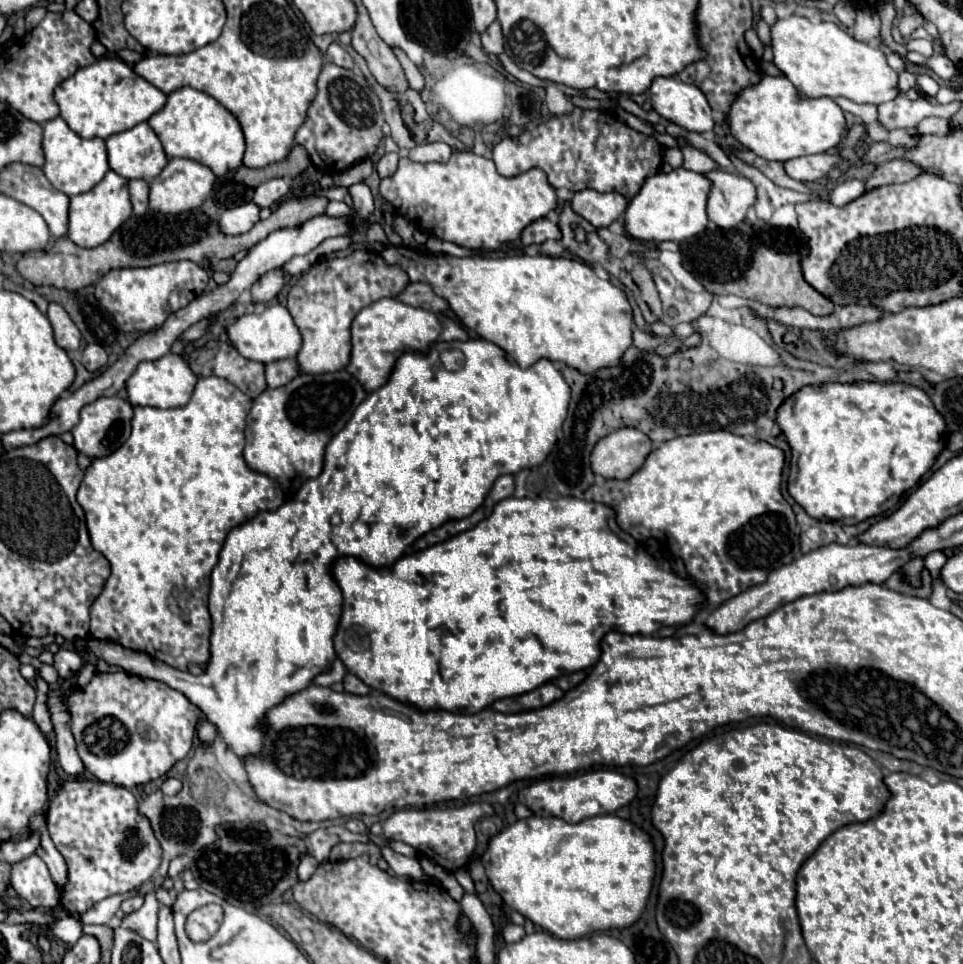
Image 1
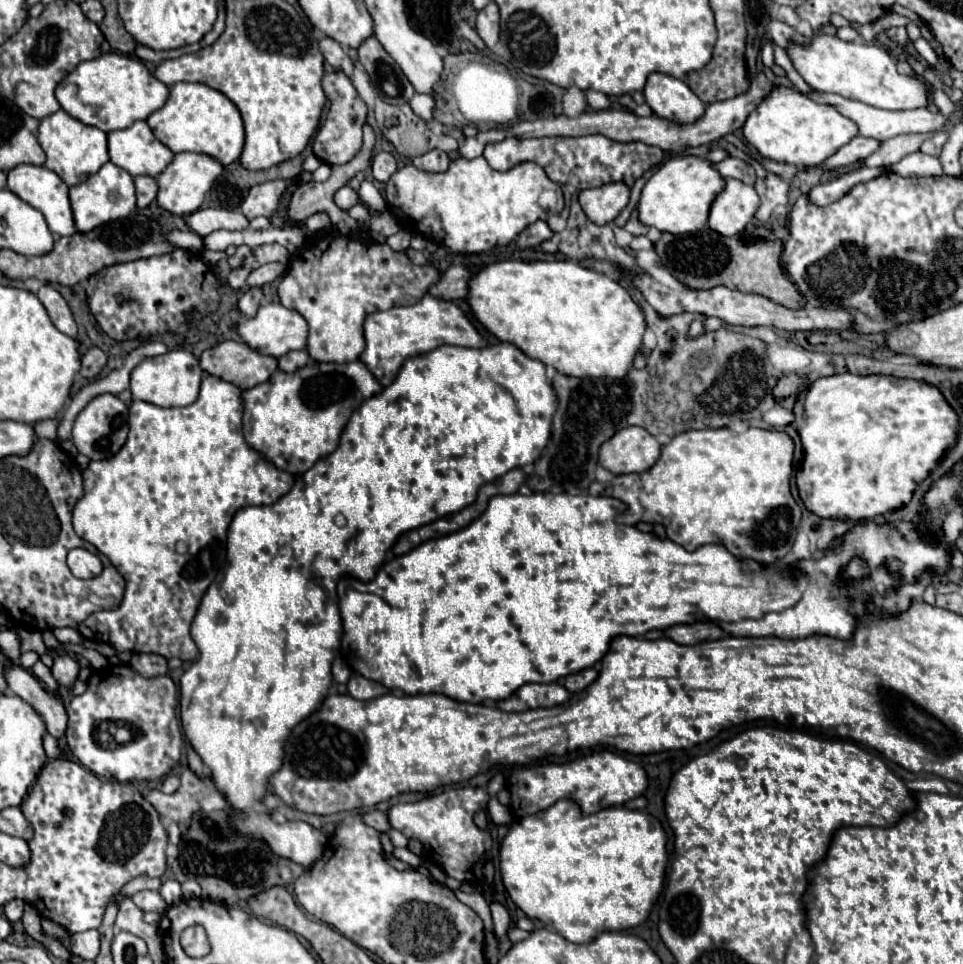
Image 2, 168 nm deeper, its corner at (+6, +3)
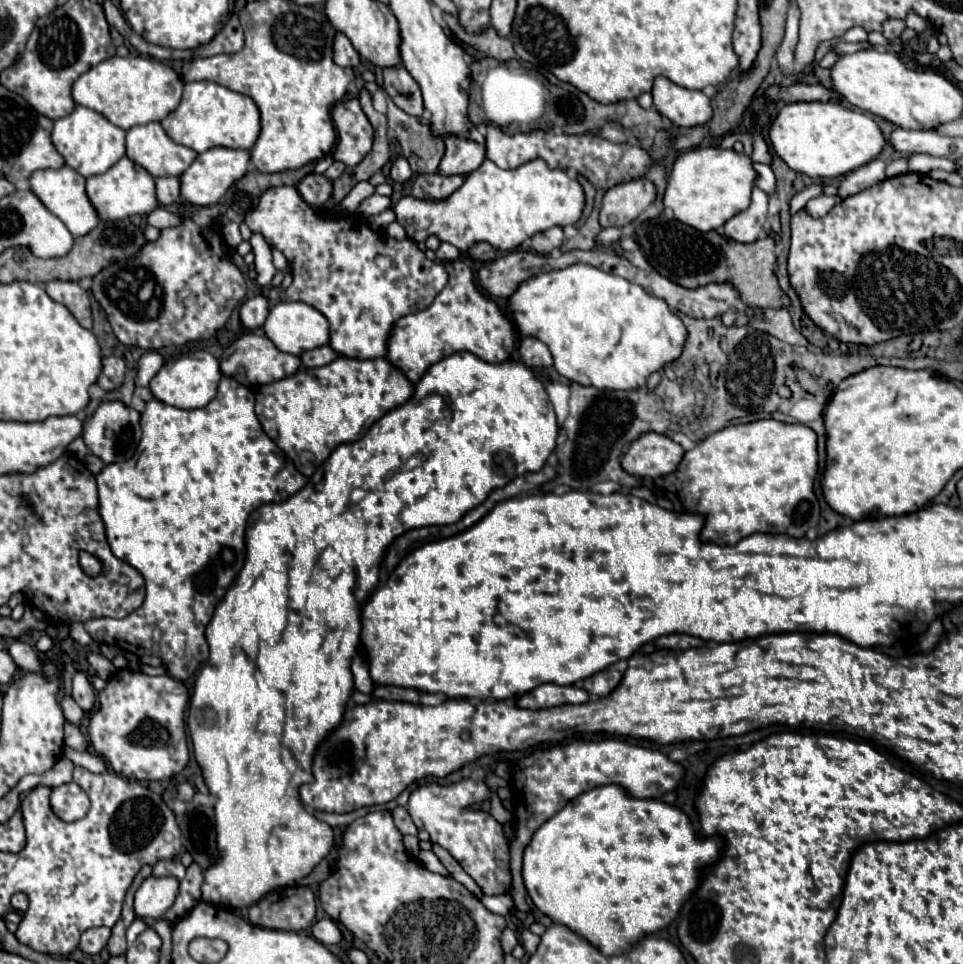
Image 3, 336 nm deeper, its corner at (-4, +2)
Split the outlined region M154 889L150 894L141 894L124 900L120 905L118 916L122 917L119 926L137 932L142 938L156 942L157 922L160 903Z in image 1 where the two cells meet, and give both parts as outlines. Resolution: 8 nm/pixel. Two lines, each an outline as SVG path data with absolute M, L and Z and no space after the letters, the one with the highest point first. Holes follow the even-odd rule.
M151 889L150 894L146 893L145 896L146 900L143 906L137 912L120 918L122 922L119 922L119 926L137 932L146 940L156 942L158 914L161 904L156 899L154 889Z
M144 894L133 896L127 900L124 900L120 905L118 916L126 917L130 913L137 912L139 908L141 908L146 900L146 896Z

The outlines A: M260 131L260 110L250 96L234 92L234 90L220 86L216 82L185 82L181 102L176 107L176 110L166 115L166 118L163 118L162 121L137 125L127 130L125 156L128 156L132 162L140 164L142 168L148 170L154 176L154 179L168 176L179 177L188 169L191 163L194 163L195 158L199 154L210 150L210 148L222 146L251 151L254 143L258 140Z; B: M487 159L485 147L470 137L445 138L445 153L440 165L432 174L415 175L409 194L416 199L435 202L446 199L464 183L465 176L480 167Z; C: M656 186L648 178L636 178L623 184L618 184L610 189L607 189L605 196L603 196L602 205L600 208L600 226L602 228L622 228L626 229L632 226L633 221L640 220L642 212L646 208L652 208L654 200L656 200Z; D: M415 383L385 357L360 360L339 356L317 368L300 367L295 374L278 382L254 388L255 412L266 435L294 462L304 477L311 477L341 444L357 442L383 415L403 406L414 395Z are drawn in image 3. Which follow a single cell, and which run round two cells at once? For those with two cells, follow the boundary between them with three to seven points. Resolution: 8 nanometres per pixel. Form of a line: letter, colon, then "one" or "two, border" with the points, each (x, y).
A: two, border (160, 121), (161, 127), (174, 141), (191, 147), (198, 154)
B: two, border (436, 171), (441, 174), (458, 174), (464, 177)
C: one
D: one

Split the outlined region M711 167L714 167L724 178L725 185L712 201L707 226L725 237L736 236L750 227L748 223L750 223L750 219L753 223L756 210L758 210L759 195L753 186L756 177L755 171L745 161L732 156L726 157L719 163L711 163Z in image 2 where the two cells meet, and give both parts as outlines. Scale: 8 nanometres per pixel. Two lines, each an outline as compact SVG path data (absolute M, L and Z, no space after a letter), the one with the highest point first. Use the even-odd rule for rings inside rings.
M729 156L719 163L711 163L711 167L714 167L723 178L733 177L748 185L753 185L755 182L756 174L754 169L741 159Z
M733 177L724 178L724 188L712 201L707 226L712 231L732 237L748 229L759 206L759 195L753 185Z

